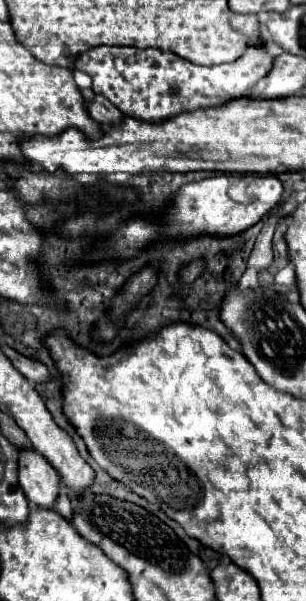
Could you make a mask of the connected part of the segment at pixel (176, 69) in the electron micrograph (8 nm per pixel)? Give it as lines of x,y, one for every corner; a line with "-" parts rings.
263,45
247,47
245,55
233,63
215,67
199,67
177,55
159,49
137,47
93,47
75,61
75,69
85,71
93,79
93,91
107,97
119,111
143,121
165,121
183,111
223,105
231,97
239,97
249,85
263,79
273,67
273,57

